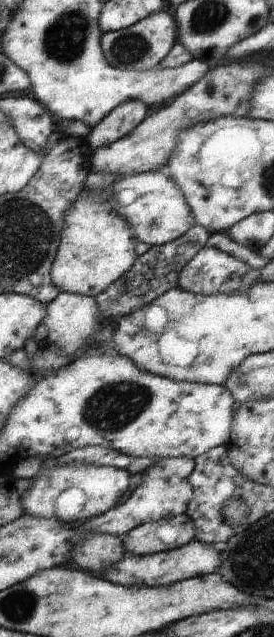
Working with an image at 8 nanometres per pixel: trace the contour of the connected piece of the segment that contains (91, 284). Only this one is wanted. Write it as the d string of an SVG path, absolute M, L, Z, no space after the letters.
M89 172L75 204L65 212L59 248L50 270L53 284L61 291L96 297L133 268L139 240L109 204L109 188L118 180L121 176Z

